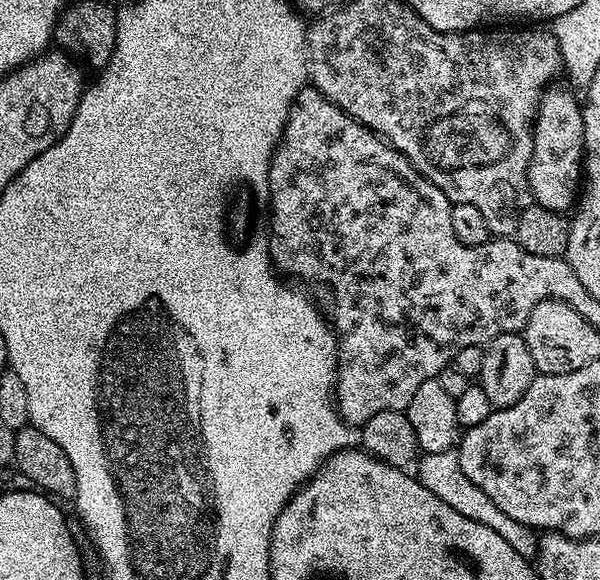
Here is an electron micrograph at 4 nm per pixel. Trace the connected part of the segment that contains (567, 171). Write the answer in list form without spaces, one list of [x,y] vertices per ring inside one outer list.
[[[552,86],[545,91],[540,98],[540,105],[536,111],[536,118],[532,121],[532,153],[530,154],[530,166],[528,167],[528,189],[532,191],[532,199],[535,203],[543,206],[546,210],[554,210],[561,214],[567,213],[577,203],[578,193],[582,188],[582,169],[584,167],[584,110],[581,101],[578,99],[577,93],[571,87],[556,88]]]

